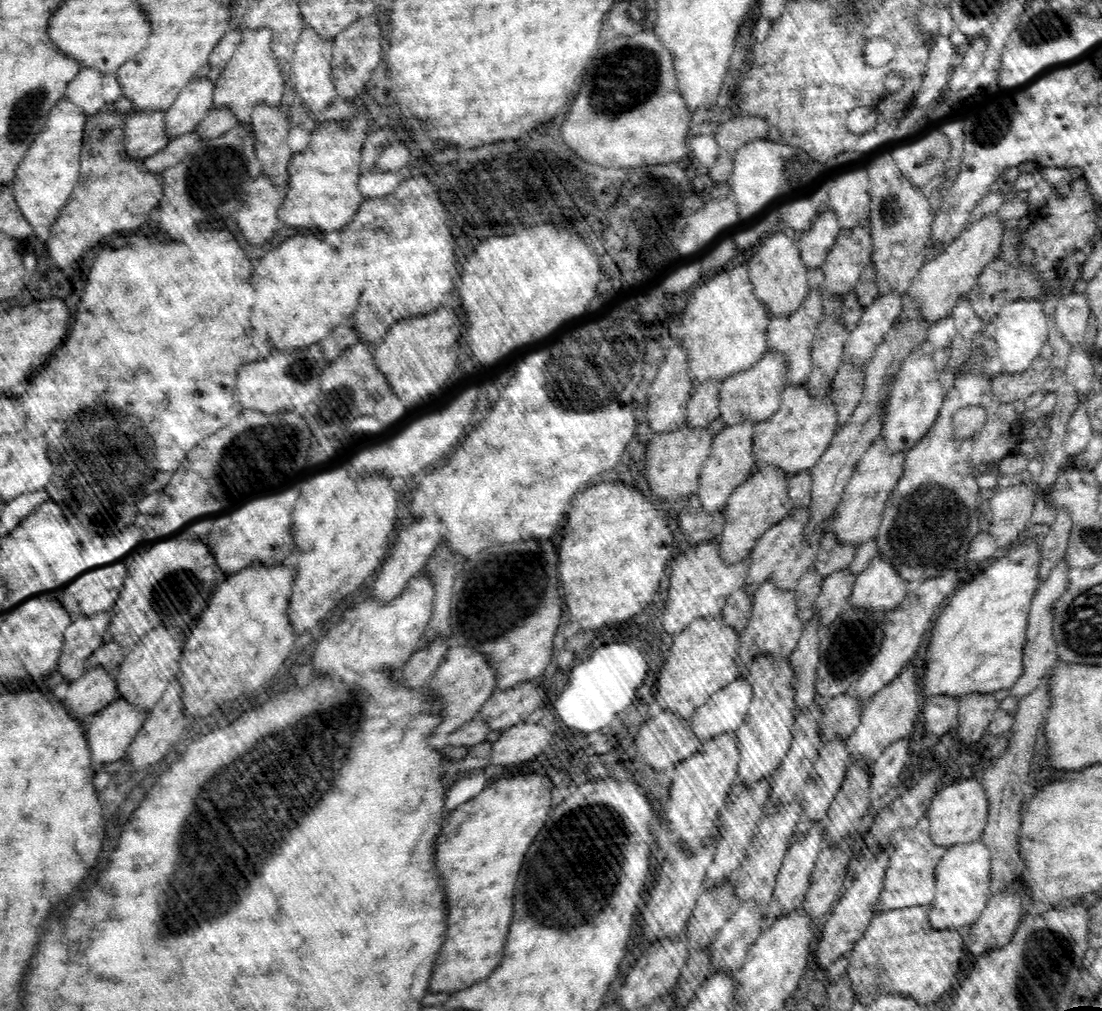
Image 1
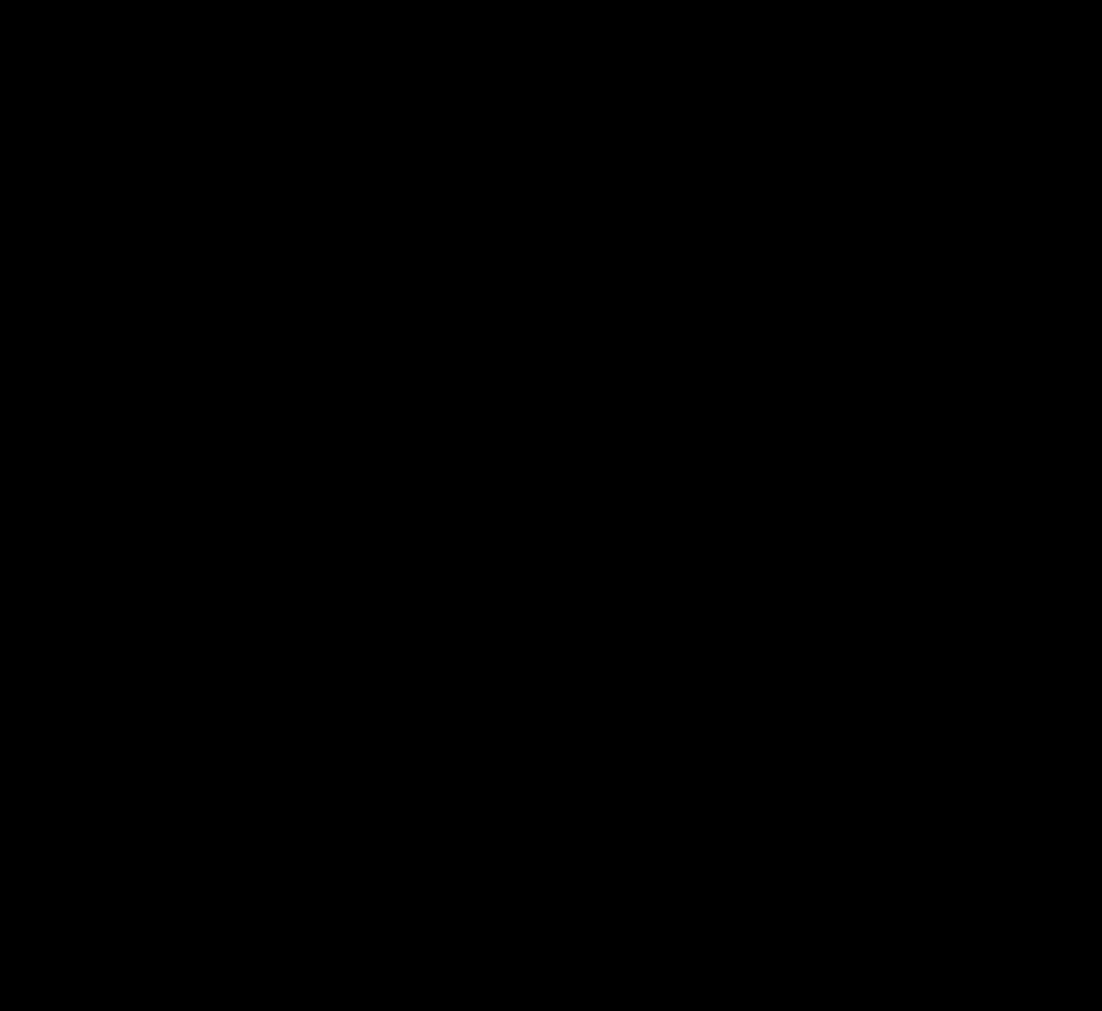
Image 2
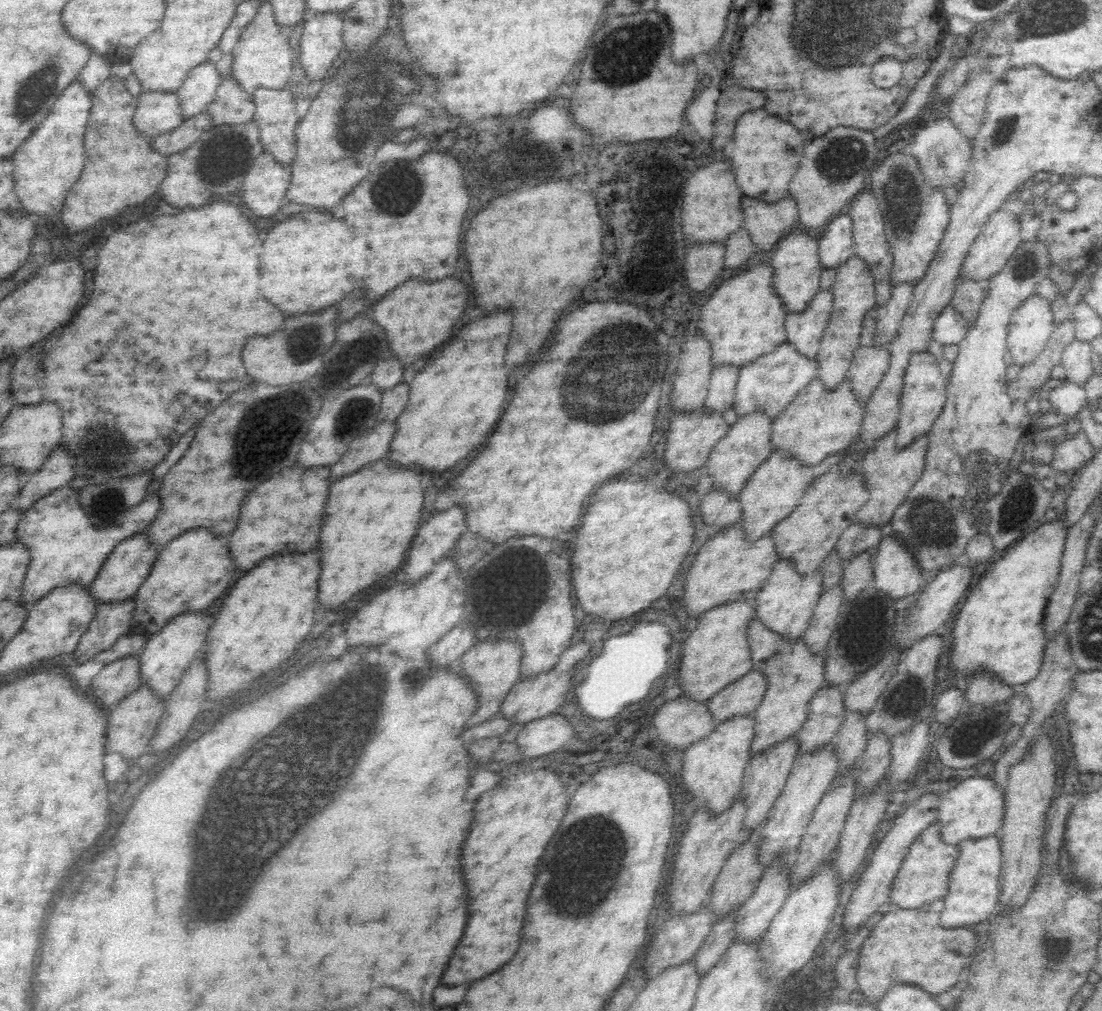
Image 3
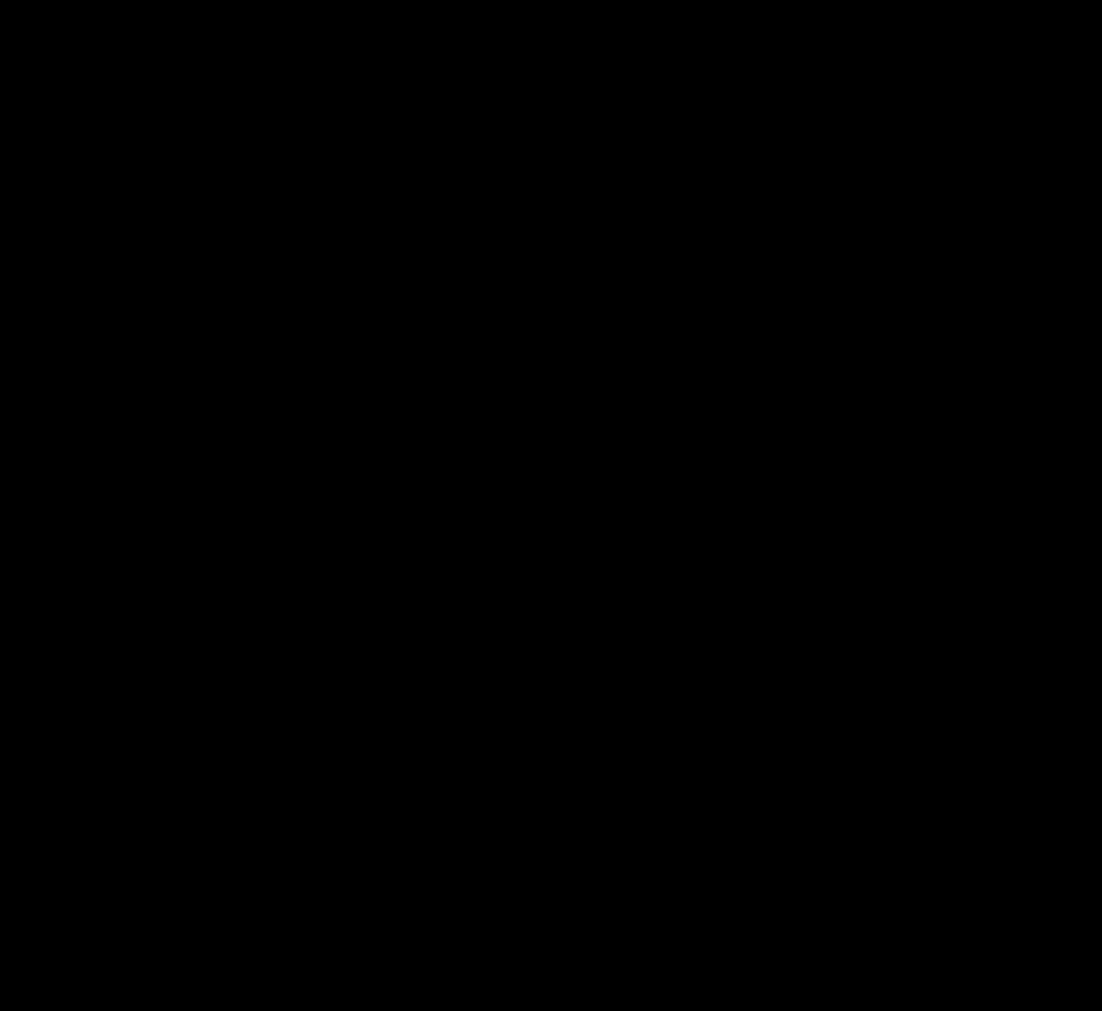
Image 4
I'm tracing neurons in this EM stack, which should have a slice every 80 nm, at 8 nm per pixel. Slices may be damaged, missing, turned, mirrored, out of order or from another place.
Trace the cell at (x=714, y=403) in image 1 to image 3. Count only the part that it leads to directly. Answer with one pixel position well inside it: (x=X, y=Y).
(x=720, y=398)

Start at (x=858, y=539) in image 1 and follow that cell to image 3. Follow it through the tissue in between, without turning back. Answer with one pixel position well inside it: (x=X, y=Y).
(x=889, y=473)

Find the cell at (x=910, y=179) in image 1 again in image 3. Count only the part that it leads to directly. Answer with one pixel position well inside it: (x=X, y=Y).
(x=945, y=153)

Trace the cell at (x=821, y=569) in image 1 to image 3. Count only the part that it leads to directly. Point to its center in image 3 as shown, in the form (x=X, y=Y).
(x=859, y=537)

